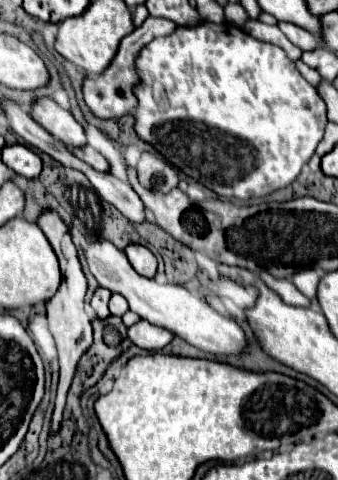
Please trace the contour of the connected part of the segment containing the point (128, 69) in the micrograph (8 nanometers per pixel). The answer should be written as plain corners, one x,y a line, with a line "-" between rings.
148,17
142,27
138,27
136,31
132,31
130,35
126,35
120,43
120,49
114,57
114,61
110,63
110,67
100,73
100,75
90,75
86,81
84,81
84,99
86,99
86,105
92,109
92,113
96,117
102,117
102,119
110,119
110,117
122,117
122,115
128,115
128,113
134,113
136,109
136,97
134,97
134,87
138,85
138,73
136,73
136,59
138,59
138,53
150,43
154,41
154,37
164,37
164,35
170,35
174,33
178,25
174,25
174,21
170,19
162,19
162,17

